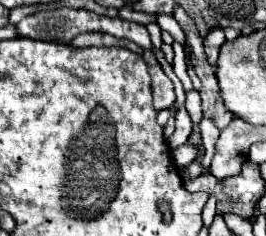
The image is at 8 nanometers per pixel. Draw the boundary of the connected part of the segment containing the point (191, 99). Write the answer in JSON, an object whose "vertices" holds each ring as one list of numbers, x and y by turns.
{"vertices":[[198,91,186,93,186,111,188,111,188,115,190,115,190,119,194,123,198,123,202,119,202,107,200,107,200,95,198,95]]}

